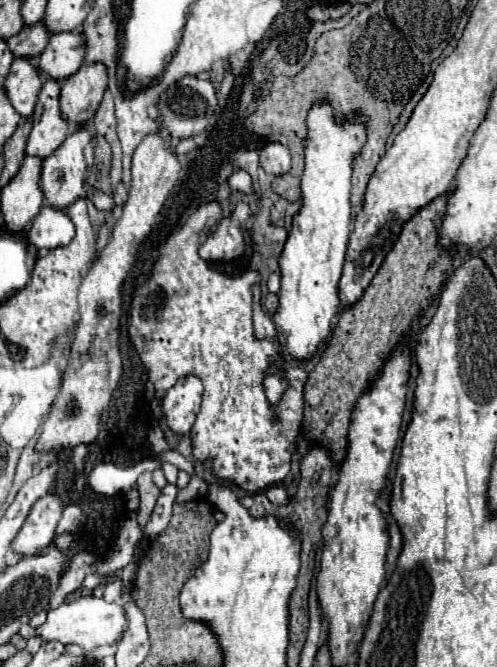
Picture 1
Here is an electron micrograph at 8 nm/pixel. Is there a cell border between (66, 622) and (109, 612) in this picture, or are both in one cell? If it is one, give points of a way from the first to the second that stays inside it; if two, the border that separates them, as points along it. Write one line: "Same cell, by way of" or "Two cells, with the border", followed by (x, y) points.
Same cell, by way of (69, 624), (92, 619)

